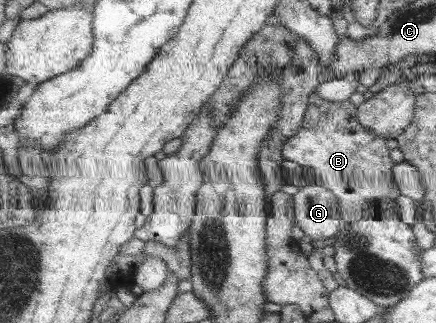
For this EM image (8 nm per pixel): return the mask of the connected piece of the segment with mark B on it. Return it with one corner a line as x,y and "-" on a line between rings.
315,91
309,98
308,115
303,121
303,128
295,138
291,138
285,145
285,159
295,161
300,166
309,166
315,171
319,183
332,191
339,200
340,214
343,223
359,221
368,215
369,202
372,200
396,200
401,194
396,179
394,178
394,165
396,163
389,155
389,147
385,145
385,138
373,132
365,130
357,120
358,107
345,101
331,103
319,98
319,92

